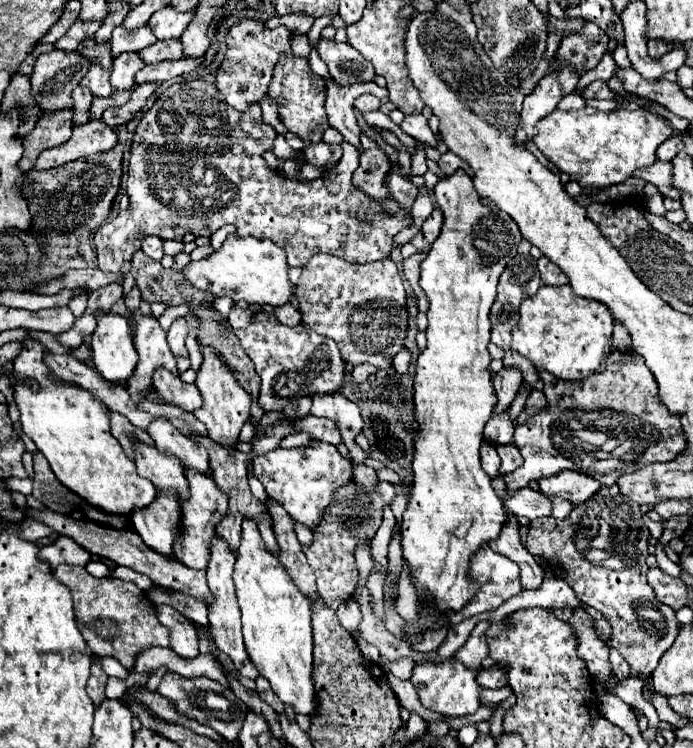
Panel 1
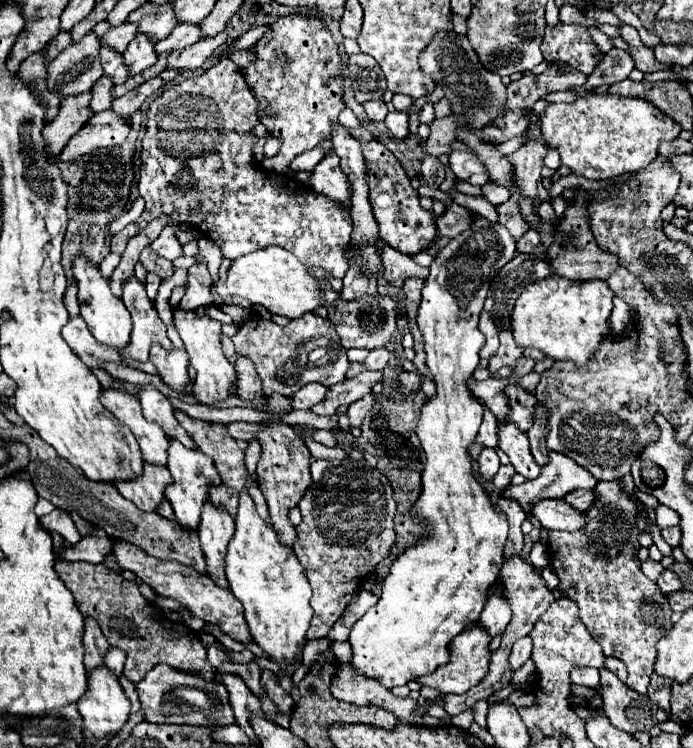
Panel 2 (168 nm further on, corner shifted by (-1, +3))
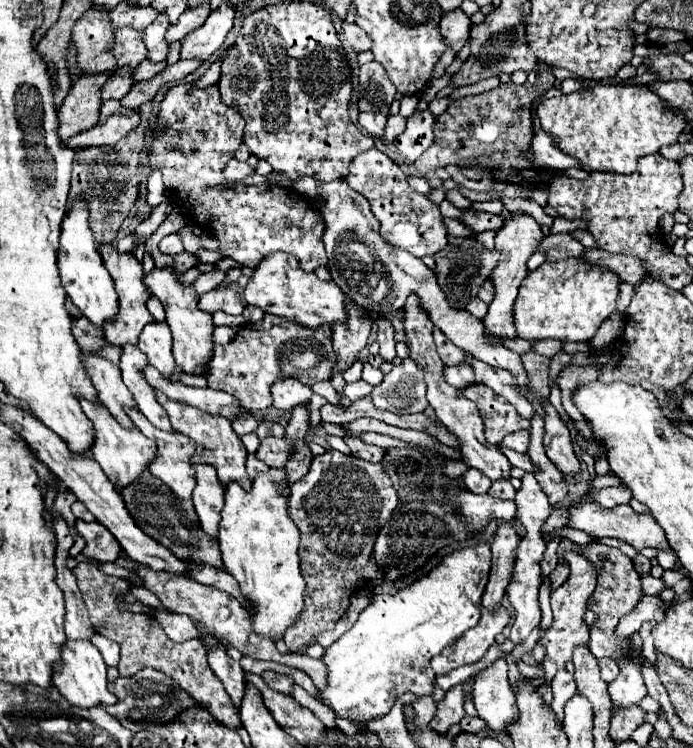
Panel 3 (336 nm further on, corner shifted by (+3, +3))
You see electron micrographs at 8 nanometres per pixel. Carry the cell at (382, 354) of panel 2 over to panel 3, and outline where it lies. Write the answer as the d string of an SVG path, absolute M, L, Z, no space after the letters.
M377 317L377 341L381 345L381 357L385 361L393 361L395 359L395 339L393 339L393 323L383 319L383 317Z

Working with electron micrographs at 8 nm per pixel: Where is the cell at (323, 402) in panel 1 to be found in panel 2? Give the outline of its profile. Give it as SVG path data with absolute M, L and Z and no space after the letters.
M317 383L305 385L293 395L293 407L295 409L311 409L313 405L317 405L325 399L325 393L327 393L325 385L317 385Z

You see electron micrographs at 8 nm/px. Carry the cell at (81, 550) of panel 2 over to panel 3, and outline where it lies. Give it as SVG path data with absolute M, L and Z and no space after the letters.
M77 521L75 529L85 537L87 545L83 549L83 555L95 561L117 561L121 555L121 545L117 545L117 539L105 529L101 523L85 523Z

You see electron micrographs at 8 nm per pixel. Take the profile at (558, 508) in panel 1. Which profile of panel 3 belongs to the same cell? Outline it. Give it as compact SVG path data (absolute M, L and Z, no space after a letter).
M619 485L619 487L609 487L609 489L601 489L601 491L589 491L589 495L593 497L595 503L603 505L603 507L617 507L617 505L625 505L631 501L631 493L627 485Z

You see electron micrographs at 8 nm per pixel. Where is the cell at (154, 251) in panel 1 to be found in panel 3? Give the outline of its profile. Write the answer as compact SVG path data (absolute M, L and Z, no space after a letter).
M167 235L159 243L159 251L165 255L177 255L183 251L183 241L179 235Z

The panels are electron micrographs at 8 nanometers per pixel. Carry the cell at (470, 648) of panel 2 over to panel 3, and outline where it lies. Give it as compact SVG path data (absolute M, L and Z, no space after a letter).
M481 607L481 621L473 629L465 631L453 645L449 645L449 649L433 657L431 667L435 675L443 675L451 669L479 661L495 643L495 637L509 625L509 619L511 615L505 607L497 607L493 611Z

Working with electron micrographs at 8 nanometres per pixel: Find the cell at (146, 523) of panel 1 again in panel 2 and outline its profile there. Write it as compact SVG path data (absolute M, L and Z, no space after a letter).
M143 465L143 475L131 481L115 481L119 493L137 505L143 513L155 513L165 499L165 489L173 483L167 467Z

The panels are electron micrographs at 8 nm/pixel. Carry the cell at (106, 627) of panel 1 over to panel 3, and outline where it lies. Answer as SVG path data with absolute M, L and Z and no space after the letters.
M79 563L73 569L73 575L77 577L77 585L83 593L83 603L87 605L87 611L89 611L95 631L107 639L113 639L121 647L121 659L117 665L121 677L131 677L145 667L157 669L157 671L165 673L167 677L171 677L183 691L187 691L203 709L207 709L215 717L217 723L221 723L229 729L241 727L239 711L235 709L233 701L225 693L225 687L221 685L221 681L217 681L215 673L211 673L207 659L205 659L207 657L205 647L201 645L199 639L175 643L165 635L161 625L155 621L155 617L143 615L143 613L121 613L117 609L117 603L121 601L119 595L123 595L129 589L127 581L109 577L91 563Z

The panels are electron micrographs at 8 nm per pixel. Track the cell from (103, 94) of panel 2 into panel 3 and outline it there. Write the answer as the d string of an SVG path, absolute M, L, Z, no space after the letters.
M117 69L115 75L105 83L103 87L103 101L107 99L121 99L129 93L129 89L133 87L133 73L135 69Z

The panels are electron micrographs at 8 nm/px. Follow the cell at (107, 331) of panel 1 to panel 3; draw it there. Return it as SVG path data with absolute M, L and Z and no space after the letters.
M77 199L71 209L65 213L61 221L61 237L57 245L57 267L61 283L71 297L71 301L81 309L81 313L95 325L105 325L107 319L113 319L117 315L117 293L113 279L109 277L109 271L105 269L101 255L97 251L93 231L89 227L89 213L87 203L83 199Z

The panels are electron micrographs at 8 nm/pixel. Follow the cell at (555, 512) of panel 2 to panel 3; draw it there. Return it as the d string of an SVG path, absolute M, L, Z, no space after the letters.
M585 503L585 505L577 505L575 509L571 509L571 517L569 517L569 525L575 529L585 531L591 537L617 537L629 545L633 545L637 551L645 549L645 547L653 547L657 551L669 551L669 545L665 541L665 533L663 529L653 521L651 515L641 515L635 513L629 505L617 505L613 509L605 509L601 505L593 505L593 503Z

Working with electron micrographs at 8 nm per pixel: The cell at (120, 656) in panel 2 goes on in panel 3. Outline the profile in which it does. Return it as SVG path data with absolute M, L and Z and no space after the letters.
M95 633L95 635L91 637L91 643L99 649L99 653L103 655L103 661L105 661L107 665L117 665L117 663L119 663L119 645L117 645L115 641L105 639L103 635Z

